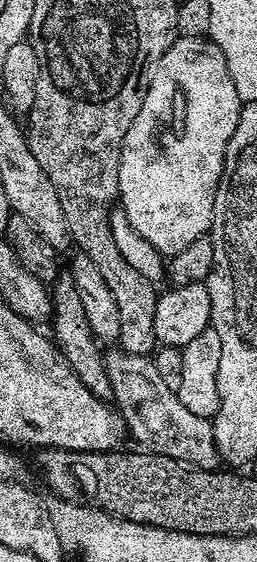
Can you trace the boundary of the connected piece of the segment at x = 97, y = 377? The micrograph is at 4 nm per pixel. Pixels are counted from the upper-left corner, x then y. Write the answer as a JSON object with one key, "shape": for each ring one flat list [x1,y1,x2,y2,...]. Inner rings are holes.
{"shape":[[63,270,55,277,49,288,51,294,51,314,49,327,55,331,53,343,61,355,69,362,73,374,81,378,85,390,99,400,114,401,113,386,109,382,107,362,104,353,99,353,100,341,95,339,89,326,89,318,85,318,85,306,81,306,81,294,77,294,75,280,70,271]]}

